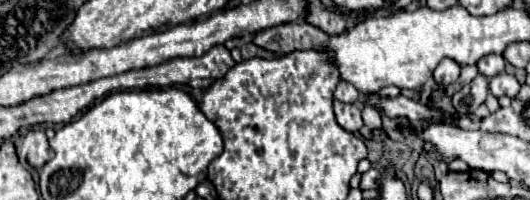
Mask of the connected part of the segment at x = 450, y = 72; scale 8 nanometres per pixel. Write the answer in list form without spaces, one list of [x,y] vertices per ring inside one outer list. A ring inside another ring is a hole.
[[[450,58],[442,60],[438,64],[438,68],[434,70],[434,80],[442,86],[448,86],[448,84],[454,84],[460,76],[460,64],[458,62],[452,62]]]

